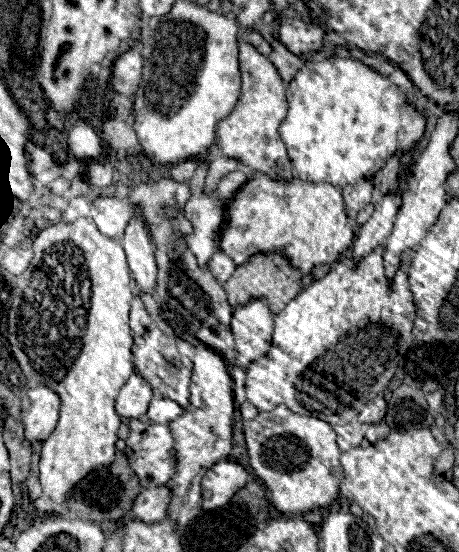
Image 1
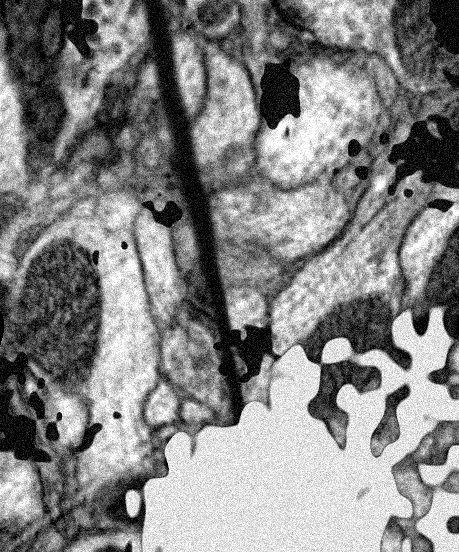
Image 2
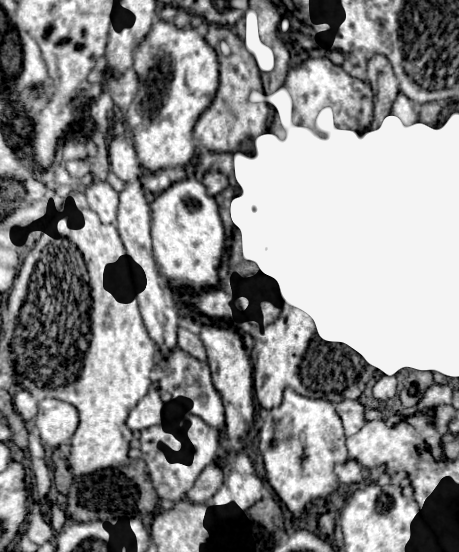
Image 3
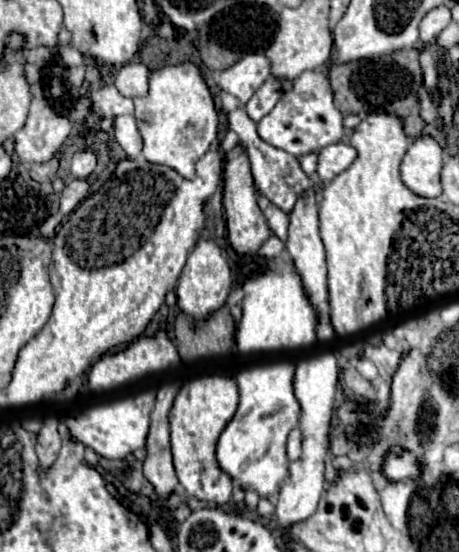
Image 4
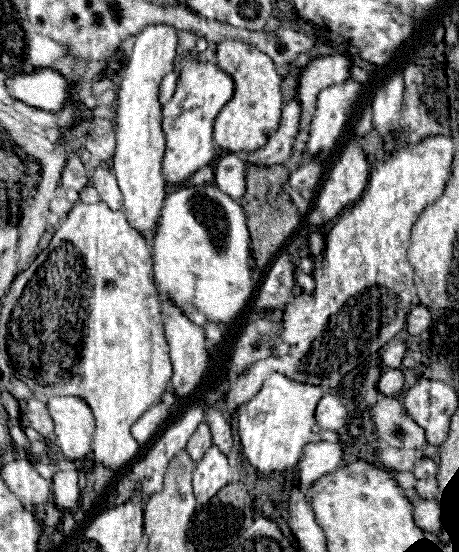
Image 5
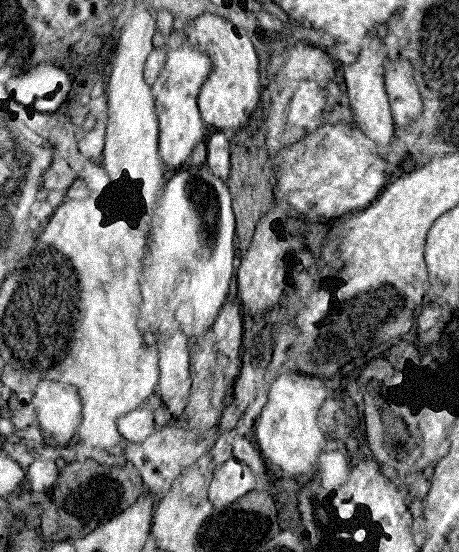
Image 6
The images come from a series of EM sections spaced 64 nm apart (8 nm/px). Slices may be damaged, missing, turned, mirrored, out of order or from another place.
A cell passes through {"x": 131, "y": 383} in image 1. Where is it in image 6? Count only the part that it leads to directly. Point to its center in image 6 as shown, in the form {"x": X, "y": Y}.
{"x": 136, "y": 426}

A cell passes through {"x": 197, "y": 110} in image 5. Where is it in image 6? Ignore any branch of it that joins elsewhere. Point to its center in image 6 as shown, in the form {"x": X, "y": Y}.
{"x": 181, "y": 123}

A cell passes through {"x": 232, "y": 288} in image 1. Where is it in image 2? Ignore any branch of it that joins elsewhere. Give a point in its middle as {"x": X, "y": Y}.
{"x": 244, "y": 265}

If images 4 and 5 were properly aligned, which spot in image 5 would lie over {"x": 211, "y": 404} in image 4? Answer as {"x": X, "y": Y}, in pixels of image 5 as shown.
{"x": 241, "y": 129}

